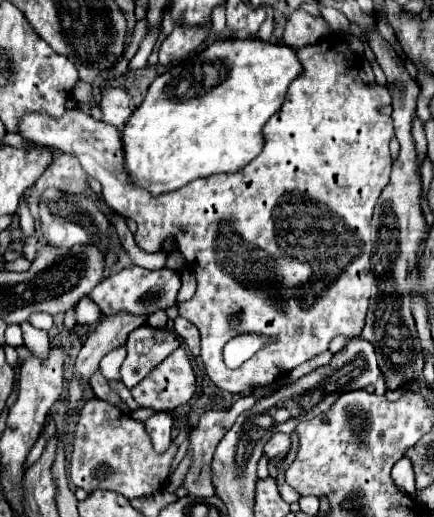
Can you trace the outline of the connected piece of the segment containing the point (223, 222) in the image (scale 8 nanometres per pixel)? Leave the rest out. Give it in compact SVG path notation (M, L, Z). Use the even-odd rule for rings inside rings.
M327 38L299 48L297 58L303 72L291 82L281 110L263 126L265 144L259 156L239 172L197 178L177 192L149 196L149 192L133 188L121 164L121 132L85 112L67 110L61 120L27 116L19 132L35 144L55 146L77 156L83 170L101 182L105 202L121 216L137 222L135 240L139 248L157 252L167 236L177 240L197 278L195 296L177 304L177 308L201 332L201 360L207 376L227 392L273 384L295 366L325 352L331 338L361 334L375 284L371 274L371 216L381 190L389 182L389 140L393 138L393 120L381 114L379 108L391 104L391 96L387 86L365 84L359 78L359 58L347 48L343 38ZM231 312L241 312L241 326L235 330L227 326ZM251 332L271 342L237 370L225 368L223 346L233 336Z

